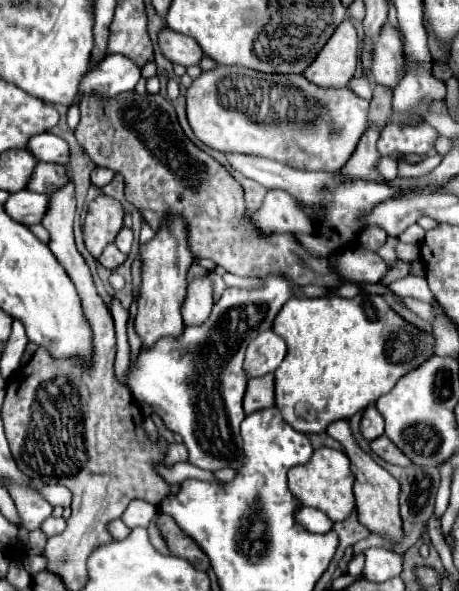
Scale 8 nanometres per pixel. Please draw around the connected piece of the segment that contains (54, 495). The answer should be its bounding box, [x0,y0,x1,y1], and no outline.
[31,481,71,507]

